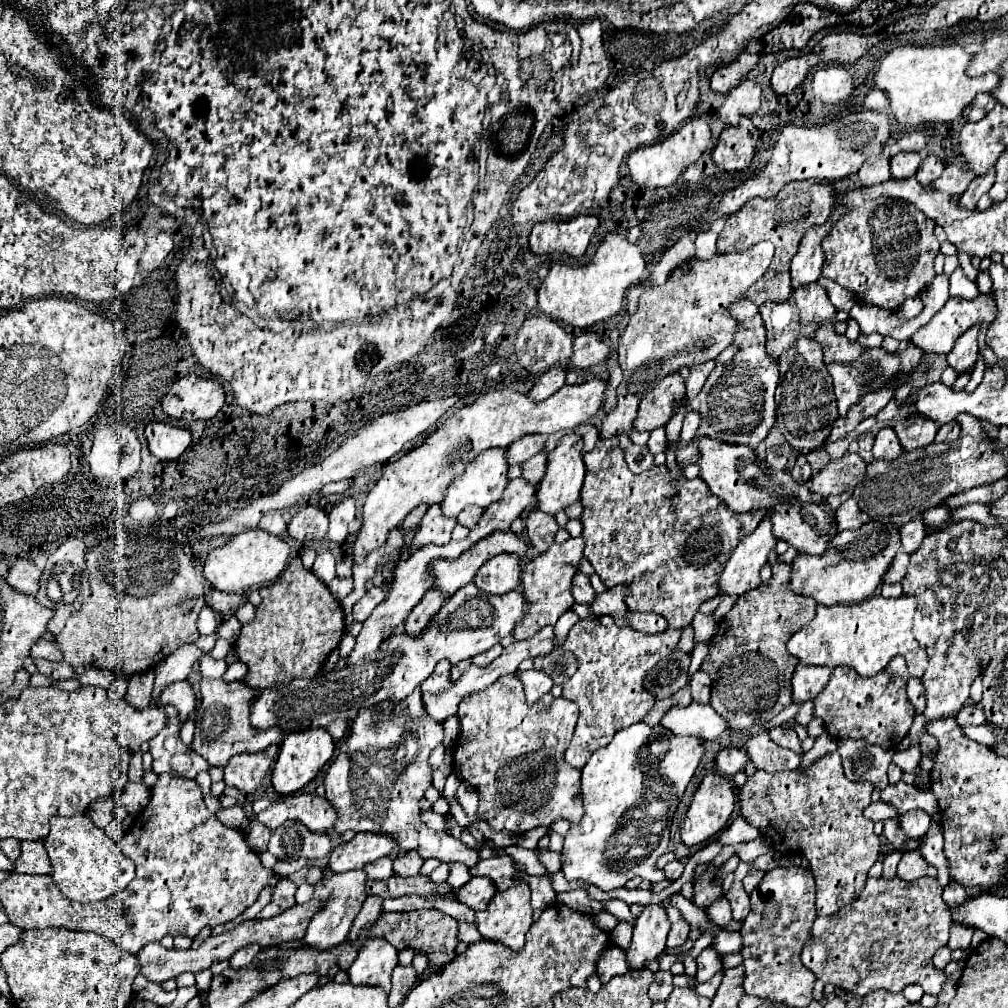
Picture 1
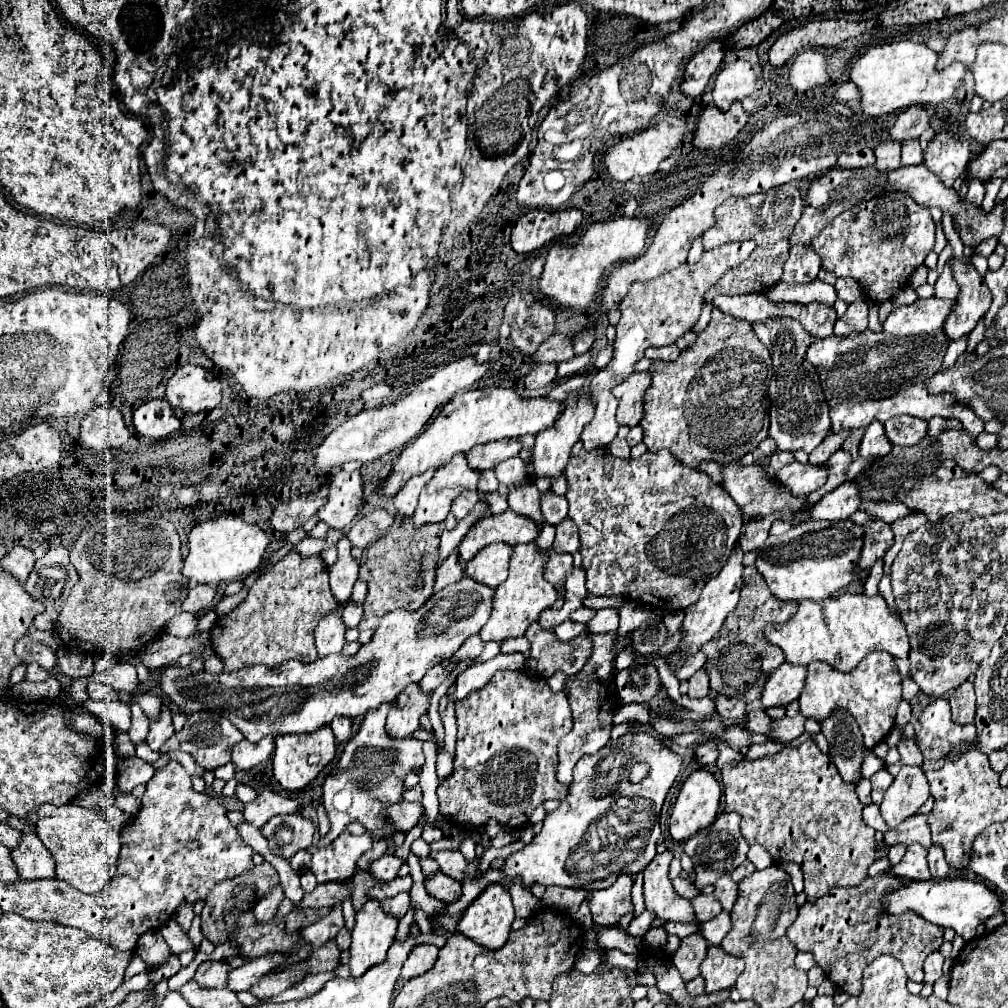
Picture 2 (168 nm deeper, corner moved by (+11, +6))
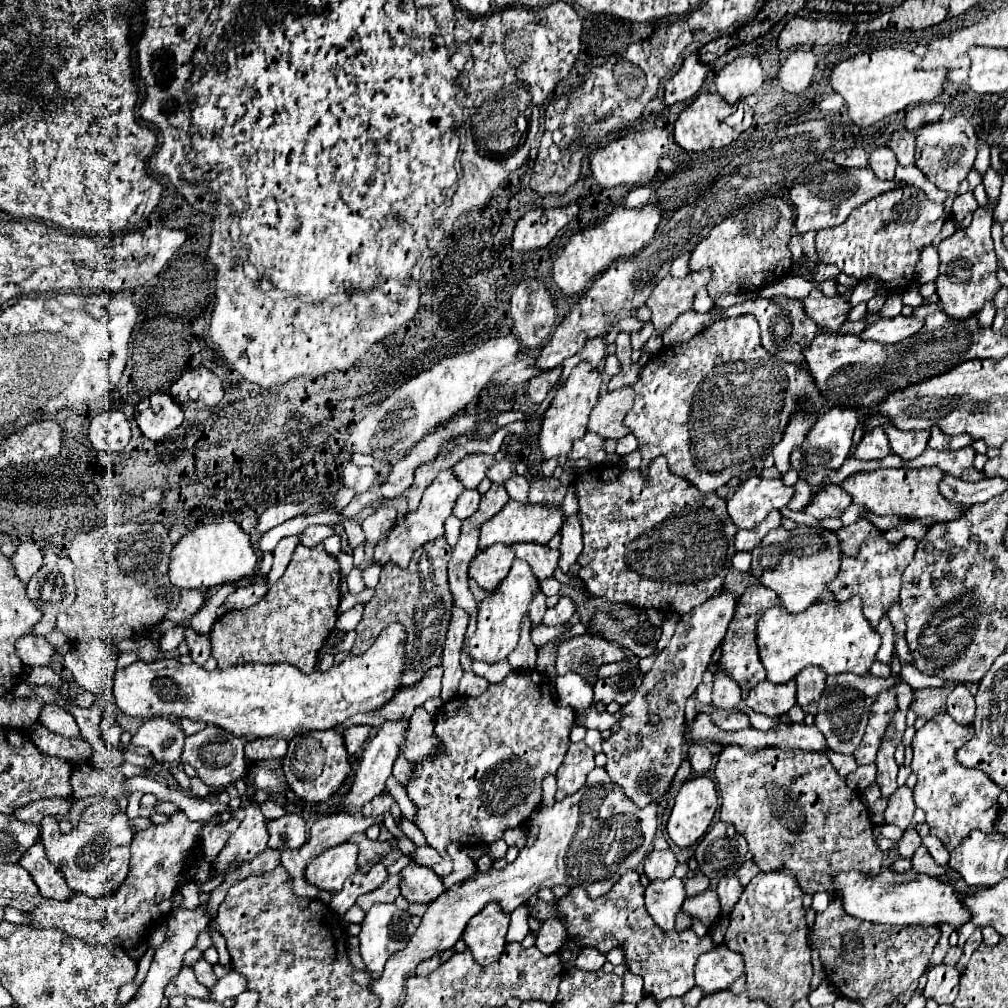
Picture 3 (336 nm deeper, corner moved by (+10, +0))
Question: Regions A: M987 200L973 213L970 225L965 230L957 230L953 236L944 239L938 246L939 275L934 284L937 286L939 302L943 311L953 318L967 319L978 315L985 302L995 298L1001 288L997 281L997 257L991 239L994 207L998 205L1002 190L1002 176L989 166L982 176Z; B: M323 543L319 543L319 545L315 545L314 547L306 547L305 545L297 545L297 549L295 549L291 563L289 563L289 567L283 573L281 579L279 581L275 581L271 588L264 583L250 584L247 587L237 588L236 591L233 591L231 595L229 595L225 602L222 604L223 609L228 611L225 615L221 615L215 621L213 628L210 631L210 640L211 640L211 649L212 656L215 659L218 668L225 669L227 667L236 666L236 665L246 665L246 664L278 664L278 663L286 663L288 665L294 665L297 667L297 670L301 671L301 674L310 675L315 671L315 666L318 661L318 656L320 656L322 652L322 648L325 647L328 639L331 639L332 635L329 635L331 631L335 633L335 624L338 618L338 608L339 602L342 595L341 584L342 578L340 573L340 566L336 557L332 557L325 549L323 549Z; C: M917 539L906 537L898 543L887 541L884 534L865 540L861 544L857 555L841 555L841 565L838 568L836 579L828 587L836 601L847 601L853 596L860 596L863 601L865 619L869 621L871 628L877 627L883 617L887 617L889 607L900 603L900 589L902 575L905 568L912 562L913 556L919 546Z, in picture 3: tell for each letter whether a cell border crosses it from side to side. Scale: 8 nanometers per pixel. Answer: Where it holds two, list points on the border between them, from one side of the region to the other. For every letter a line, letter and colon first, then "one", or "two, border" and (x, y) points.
A: one
B: two, border (269, 588), (264, 597), (254, 604), (228, 612)
C: one

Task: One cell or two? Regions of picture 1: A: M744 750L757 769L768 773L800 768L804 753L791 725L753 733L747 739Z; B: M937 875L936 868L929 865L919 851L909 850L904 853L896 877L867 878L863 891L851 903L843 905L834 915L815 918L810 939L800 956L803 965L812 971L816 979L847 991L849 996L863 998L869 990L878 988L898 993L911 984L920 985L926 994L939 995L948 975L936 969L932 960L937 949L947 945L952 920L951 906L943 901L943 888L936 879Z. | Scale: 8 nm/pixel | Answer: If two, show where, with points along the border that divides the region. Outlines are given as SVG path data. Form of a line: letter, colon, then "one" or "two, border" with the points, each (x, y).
A: two, border (768, 732), (768, 736), (780, 746), (802, 754)
B: two, border (897, 876), (907, 881), (922, 876), (932, 876), (935, 878)

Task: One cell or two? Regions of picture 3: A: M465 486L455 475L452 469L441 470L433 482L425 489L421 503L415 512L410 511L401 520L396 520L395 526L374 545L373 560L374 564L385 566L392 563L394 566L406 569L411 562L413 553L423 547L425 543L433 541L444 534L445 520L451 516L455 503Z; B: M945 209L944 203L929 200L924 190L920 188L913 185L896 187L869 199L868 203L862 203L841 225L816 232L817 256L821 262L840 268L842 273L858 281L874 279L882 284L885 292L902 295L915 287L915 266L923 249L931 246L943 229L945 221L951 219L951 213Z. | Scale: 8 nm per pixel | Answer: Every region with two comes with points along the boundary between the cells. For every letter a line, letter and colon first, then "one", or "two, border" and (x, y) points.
A: one
B: one

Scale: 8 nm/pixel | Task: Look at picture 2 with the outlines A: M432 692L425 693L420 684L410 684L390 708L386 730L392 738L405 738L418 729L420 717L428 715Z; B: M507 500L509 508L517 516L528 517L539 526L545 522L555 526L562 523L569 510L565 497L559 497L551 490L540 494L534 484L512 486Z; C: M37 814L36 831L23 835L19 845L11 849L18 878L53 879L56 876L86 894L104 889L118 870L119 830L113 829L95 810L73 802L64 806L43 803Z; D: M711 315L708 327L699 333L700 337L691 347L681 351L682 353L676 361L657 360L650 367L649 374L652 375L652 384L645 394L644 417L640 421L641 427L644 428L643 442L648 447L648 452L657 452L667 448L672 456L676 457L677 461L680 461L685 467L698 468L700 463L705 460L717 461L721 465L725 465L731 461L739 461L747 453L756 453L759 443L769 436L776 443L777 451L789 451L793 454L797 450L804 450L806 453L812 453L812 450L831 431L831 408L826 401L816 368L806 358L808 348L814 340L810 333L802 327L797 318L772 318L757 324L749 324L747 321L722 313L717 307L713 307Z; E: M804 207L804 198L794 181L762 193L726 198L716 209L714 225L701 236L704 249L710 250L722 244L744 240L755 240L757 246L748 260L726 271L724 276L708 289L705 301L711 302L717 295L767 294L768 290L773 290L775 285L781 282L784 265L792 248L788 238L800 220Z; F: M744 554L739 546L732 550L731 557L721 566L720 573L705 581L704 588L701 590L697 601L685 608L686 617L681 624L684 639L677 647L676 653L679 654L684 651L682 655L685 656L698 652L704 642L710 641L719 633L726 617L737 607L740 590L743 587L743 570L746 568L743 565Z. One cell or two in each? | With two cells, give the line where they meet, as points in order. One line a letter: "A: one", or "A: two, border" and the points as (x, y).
A: one
B: two, border (541, 494), (540, 510), (544, 522)
C: two, border (35, 831), (35, 834), (53, 859), (55, 875)
D: two, border (752, 324), (753, 332), (767, 348), (771, 358), (767, 384), (769, 435)
E: one
F: one

